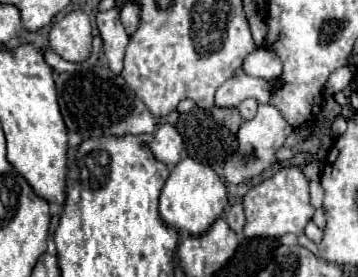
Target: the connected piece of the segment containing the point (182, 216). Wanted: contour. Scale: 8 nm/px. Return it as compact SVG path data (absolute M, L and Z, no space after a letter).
M185 158L181 160L169 174L161 198L159 198L159 216L161 220L175 228L175 230L183 230L191 236L201 236L209 230L209 226L223 216L225 208L229 206L227 200L227 190L225 184L221 182L221 178L205 164L193 160L193 158Z

